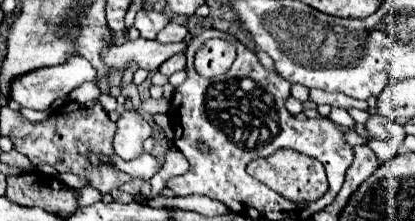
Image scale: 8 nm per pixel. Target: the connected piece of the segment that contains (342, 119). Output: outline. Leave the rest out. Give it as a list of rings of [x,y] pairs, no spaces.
[[[333,108],[331,114],[329,114],[329,120],[339,124],[339,126],[345,126],[345,128],[353,128],[355,126],[355,120],[349,116],[349,112],[341,110],[341,108]]]

